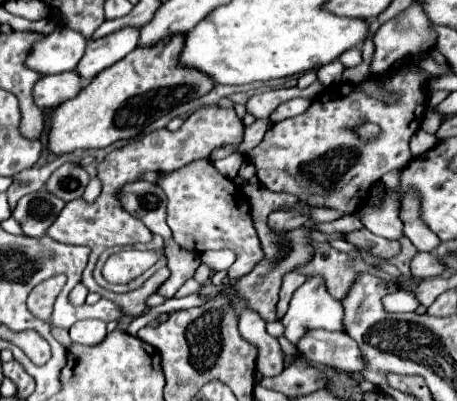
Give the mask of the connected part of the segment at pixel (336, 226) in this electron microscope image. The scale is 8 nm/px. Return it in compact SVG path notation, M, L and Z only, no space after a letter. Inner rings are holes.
M344 215L336 221L330 221L330 223L314 223L312 225L316 231L324 233L324 235L334 235L334 233L348 233L348 231L356 231L356 229L362 229L362 221L358 215Z

